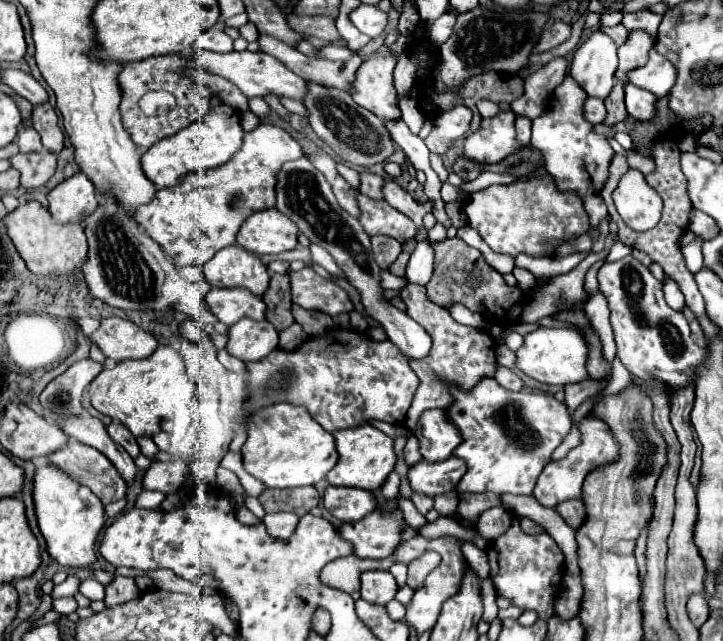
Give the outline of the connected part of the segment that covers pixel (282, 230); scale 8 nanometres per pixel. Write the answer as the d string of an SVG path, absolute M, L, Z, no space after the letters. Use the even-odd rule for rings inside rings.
M276 208L254 212L238 230L236 244L244 250L262 254L280 254L296 248L298 228L290 218L280 214Z

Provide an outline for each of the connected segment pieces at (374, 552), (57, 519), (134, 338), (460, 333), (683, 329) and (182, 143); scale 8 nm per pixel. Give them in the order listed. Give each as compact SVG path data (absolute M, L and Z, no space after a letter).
M378 506L362 520L342 524L340 536L352 542L356 556L380 560L396 550L396 546L402 542L402 532L406 526L408 524L400 508L384 510Z
M46 464L36 470L34 476L34 504L42 536L46 538L48 552L62 566L88 568L98 560L98 536L106 526L104 504L100 498L86 490L86 486L66 478L62 470Z
M116 316L100 320L100 328L88 338L104 352L106 358L114 362L146 358L158 346L158 340L152 334L144 332L134 322Z
M408 282L400 290L400 298L406 304L406 314L410 314L410 318L416 320L432 338L430 358L424 358L422 361L410 360L409 362L420 381L412 406L406 416L406 426L414 430L416 422L424 410L444 408L446 404L450 406L450 400L452 400L450 392L448 392L450 384L458 384L462 388L472 388L474 382L478 382L478 378L494 376L496 366L498 366L496 364L496 342L488 332L484 332L480 328L470 328L470 326L458 324L446 308L428 300L426 288L420 284Z
M632 256L604 264L598 270L598 282L612 312L610 322L618 346L616 356L630 370L630 374L640 376L646 382L658 378L666 384L666 388L682 388L694 382L694 368L702 362L704 350L692 342L684 314L666 304L662 282Z
M212 98L212 108L202 120L192 122L170 138L162 138L162 142L156 142L142 154L142 170L146 178L156 184L156 188L174 186L186 172L210 170L228 162L232 154L242 146L242 136L244 132L240 128L240 114L218 98Z

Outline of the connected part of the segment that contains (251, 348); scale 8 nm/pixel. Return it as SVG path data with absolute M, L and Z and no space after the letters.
M240 320L228 330L228 344L226 350L242 360L252 362L266 358L278 346L278 332L266 320Z

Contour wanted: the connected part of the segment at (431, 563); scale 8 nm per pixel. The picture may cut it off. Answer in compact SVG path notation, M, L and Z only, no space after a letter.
M426 552L420 558L416 558L414 562L408 564L408 586L412 590L422 588L426 576L434 570L434 566L440 564L440 556L434 552Z

